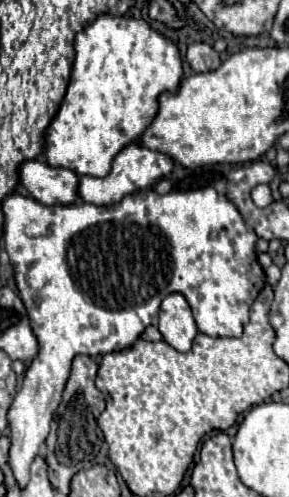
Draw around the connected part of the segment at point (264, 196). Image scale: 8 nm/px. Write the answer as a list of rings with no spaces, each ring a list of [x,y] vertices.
[[[257,185],[257,191],[253,189],[251,195],[255,197],[255,193],[257,193],[257,199],[253,199],[253,201],[255,201],[257,207],[267,207],[267,205],[273,203],[273,197],[271,197],[271,189],[269,189],[269,185]]]

